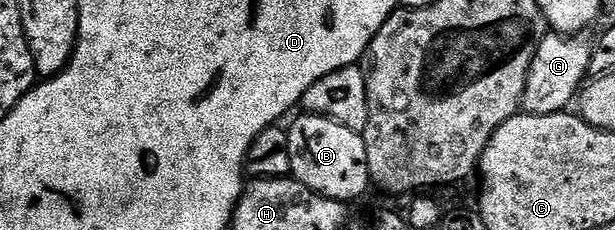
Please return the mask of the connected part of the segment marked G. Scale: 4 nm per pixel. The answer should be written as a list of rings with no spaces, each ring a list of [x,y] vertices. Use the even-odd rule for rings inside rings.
[[[550,31],[539,42],[531,68],[527,70],[527,82],[523,86],[521,108],[531,114],[555,114],[566,111],[576,101],[589,76],[594,41],[584,40],[581,34],[562,34]]]

